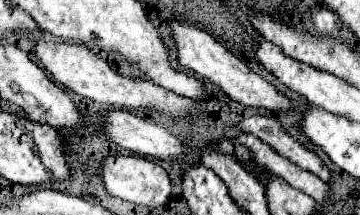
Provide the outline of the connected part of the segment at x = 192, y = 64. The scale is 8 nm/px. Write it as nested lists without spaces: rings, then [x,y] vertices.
[[[172,22],[170,28],[172,28],[172,38],[176,40],[180,66],[194,70],[198,76],[208,78],[212,84],[216,84],[220,90],[224,90],[226,96],[230,96],[232,100],[236,100],[244,106],[256,106],[256,108],[268,108],[268,110],[290,108],[290,100],[286,100],[282,94],[278,94],[272,84],[268,84],[262,76],[254,74],[242,60],[238,60],[232,52],[228,52],[210,32],[180,24],[180,22]]]

